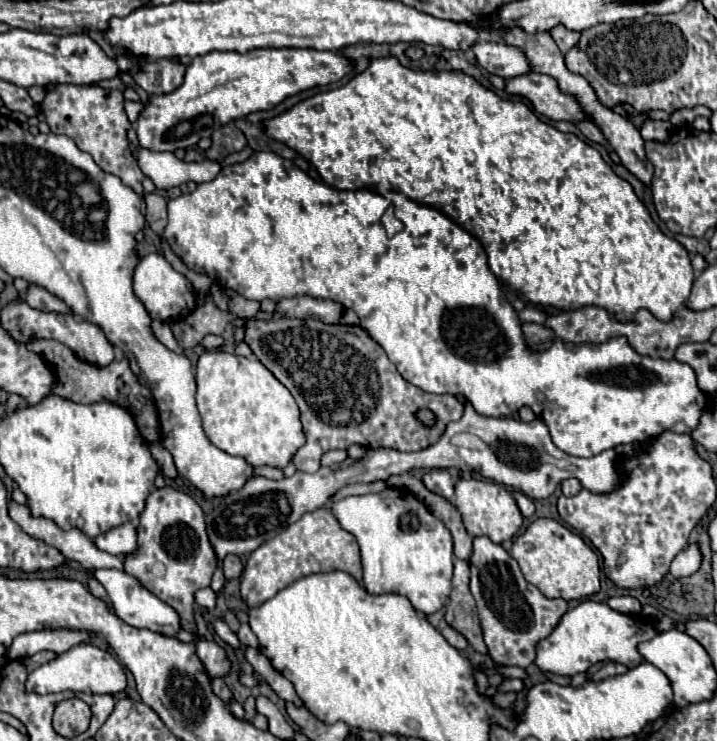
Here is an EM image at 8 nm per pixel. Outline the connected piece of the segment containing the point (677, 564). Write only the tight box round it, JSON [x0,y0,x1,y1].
[671,543,701,577]

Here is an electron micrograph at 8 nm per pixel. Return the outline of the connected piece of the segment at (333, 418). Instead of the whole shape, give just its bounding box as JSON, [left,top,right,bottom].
[245,319,463,473]

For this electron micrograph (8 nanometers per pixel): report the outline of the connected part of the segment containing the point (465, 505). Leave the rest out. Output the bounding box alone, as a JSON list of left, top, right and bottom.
[455,479,523,543]

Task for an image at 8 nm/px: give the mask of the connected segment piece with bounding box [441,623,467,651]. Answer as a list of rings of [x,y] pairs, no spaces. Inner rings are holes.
[[[447,623],[441,627],[441,635],[443,635],[453,647],[457,647],[459,651],[463,651],[463,649],[467,647],[467,639],[465,639],[461,633],[457,633],[453,627],[449,627]]]

